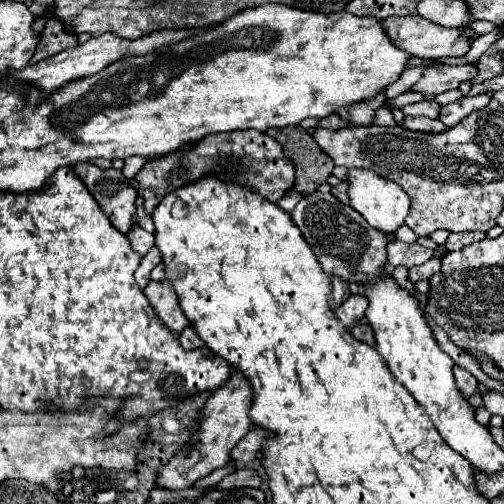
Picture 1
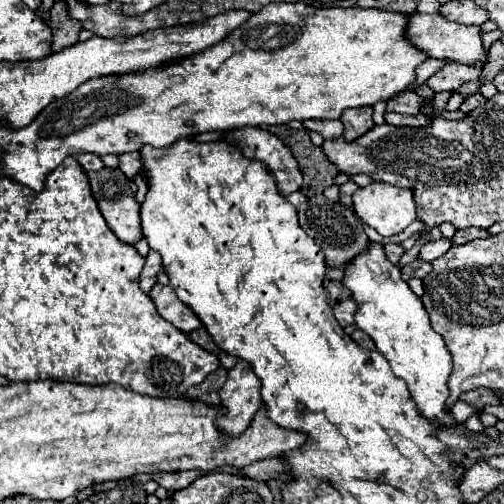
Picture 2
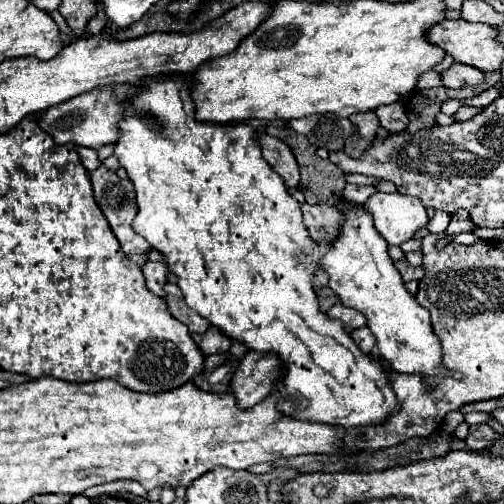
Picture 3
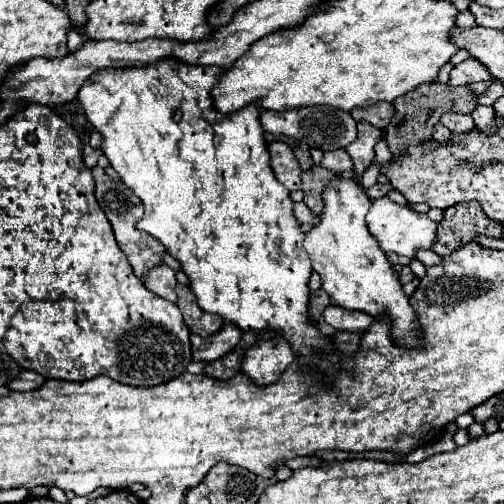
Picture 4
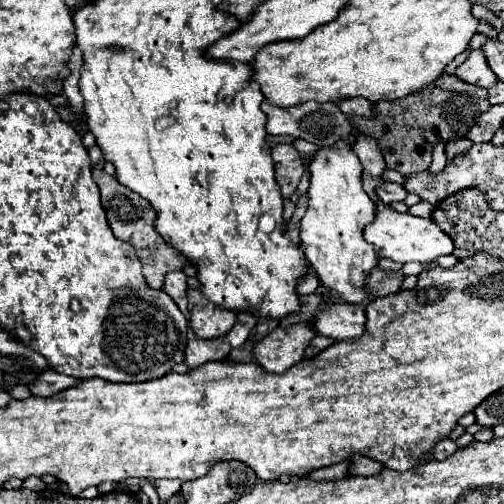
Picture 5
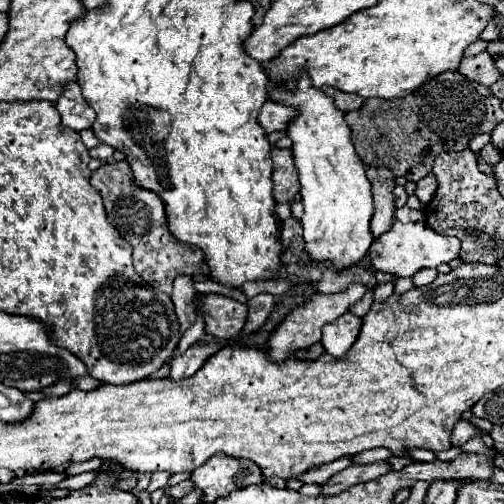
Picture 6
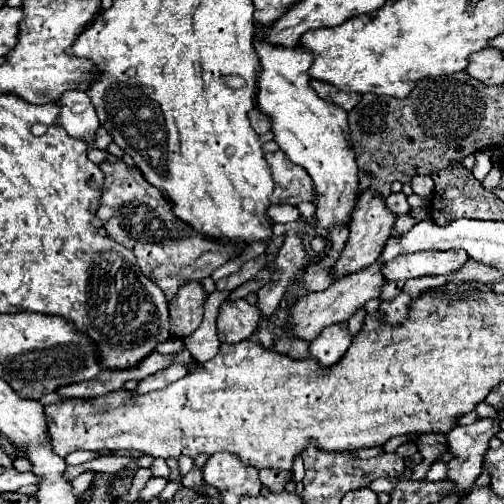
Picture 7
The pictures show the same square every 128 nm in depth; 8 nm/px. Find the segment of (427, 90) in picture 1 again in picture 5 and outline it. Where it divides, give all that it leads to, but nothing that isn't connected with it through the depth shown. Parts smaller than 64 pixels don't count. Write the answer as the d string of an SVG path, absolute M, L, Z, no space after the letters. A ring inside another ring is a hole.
M472 50L470 56L466 58L466 62L456 68L456 76L468 84L476 84L482 88L490 88L498 82L496 74L490 70L482 50Z

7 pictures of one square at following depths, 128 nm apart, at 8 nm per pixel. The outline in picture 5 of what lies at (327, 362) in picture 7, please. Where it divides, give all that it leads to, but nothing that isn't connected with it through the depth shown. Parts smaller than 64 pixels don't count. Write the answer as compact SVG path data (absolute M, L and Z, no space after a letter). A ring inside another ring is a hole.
M332 304L316 314L316 330L332 340L356 340L364 334L366 314L362 304Z

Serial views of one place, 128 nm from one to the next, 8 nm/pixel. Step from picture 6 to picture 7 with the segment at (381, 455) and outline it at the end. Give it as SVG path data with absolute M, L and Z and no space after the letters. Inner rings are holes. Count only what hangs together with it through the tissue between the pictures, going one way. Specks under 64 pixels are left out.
M415 434L401 435L391 438L383 445L384 452L394 453L396 449L405 442L414 441L417 438Z

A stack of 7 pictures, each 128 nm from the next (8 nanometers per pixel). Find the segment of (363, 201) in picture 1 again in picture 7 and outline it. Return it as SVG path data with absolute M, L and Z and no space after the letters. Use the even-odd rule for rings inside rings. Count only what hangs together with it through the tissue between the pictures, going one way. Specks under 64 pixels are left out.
M416 252L400 256L384 264L384 276L390 282L406 282L410 278L432 276L432 274L452 274L460 270L470 256L466 252Z

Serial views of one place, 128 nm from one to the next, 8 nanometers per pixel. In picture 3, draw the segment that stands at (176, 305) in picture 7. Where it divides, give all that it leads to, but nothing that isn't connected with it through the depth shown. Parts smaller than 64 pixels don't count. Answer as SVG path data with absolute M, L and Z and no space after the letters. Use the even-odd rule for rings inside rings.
M148 262L142 266L142 274L146 278L148 290L152 290L156 296L164 296L164 286L166 286L166 276L170 274L170 268L166 262Z

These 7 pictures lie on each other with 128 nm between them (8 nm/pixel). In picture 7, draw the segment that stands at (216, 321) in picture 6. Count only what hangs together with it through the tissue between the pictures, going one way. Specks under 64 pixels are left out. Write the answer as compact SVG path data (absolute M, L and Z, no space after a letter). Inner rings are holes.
M246 300L224 302L218 314L218 338L220 342L242 342L250 338L260 322L260 310Z

